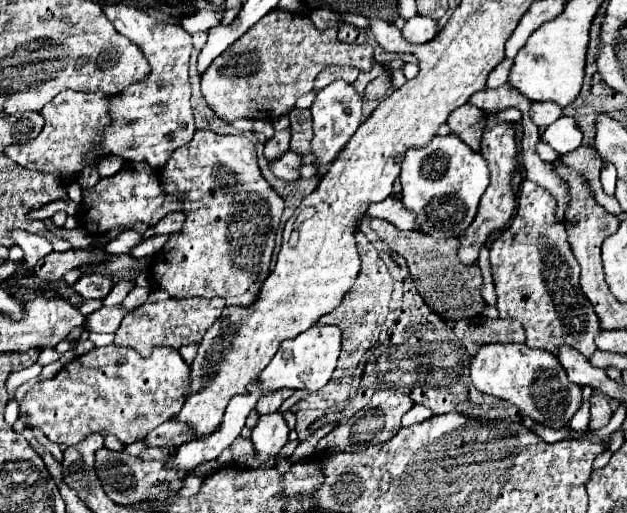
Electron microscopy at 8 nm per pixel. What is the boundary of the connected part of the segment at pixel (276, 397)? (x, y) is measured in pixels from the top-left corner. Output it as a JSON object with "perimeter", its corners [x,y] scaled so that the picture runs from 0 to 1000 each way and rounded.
{"perimeter":[[[448,760],[448,768],[432,768],[429,776],[416,776],[416,784],[410,788],[410,807],[435,807],[461,772],[467,772],[467,760]]]}

